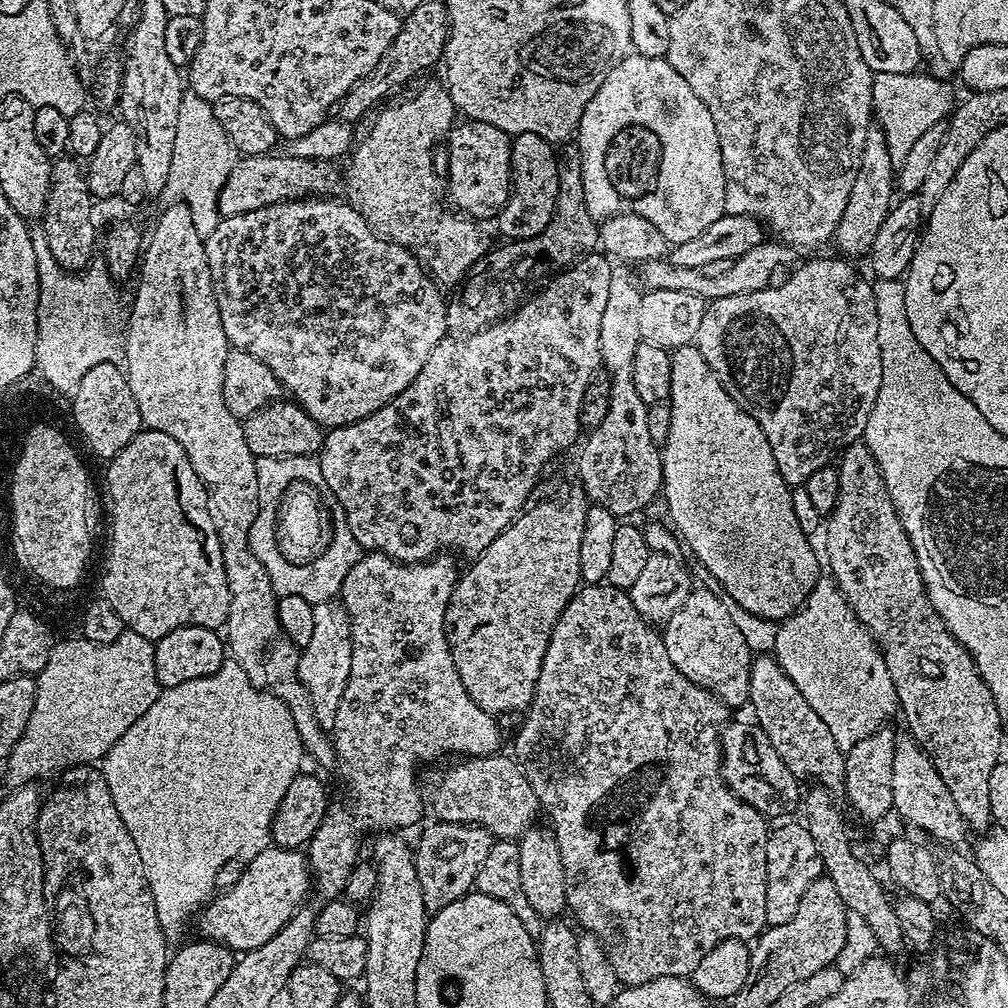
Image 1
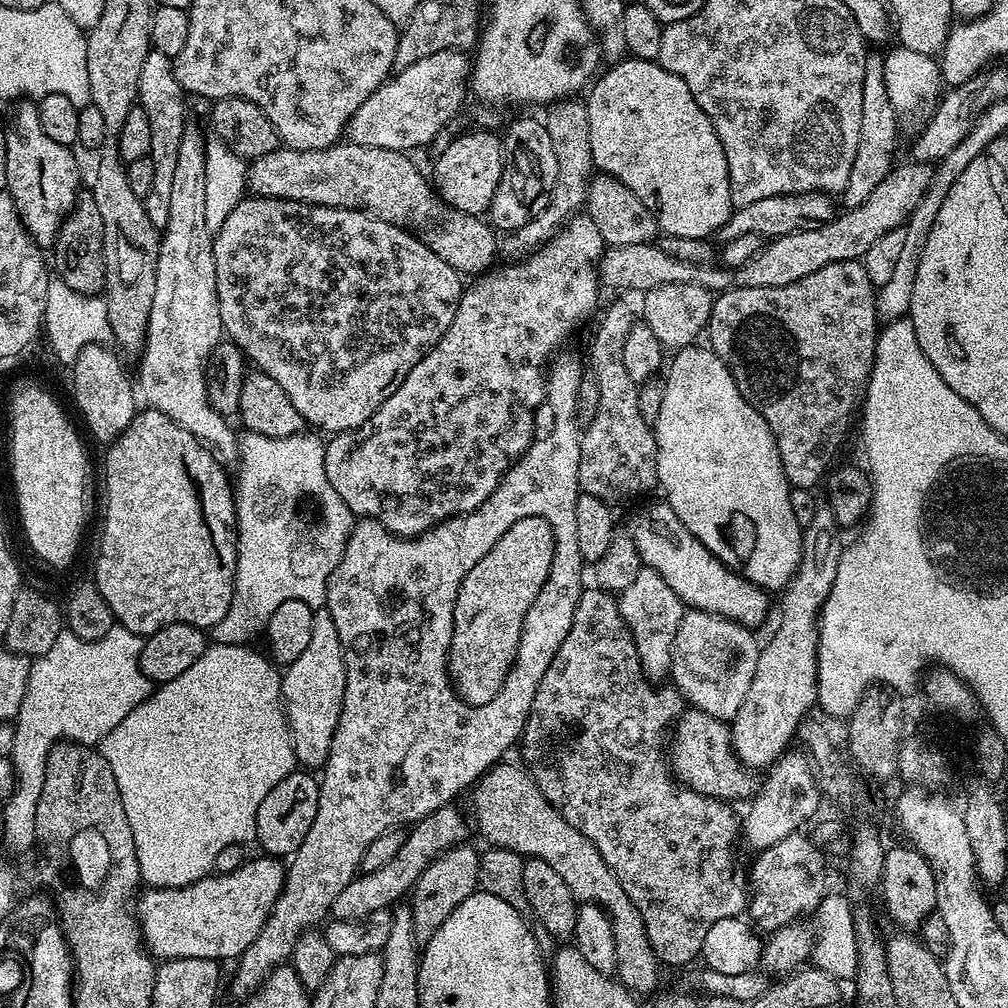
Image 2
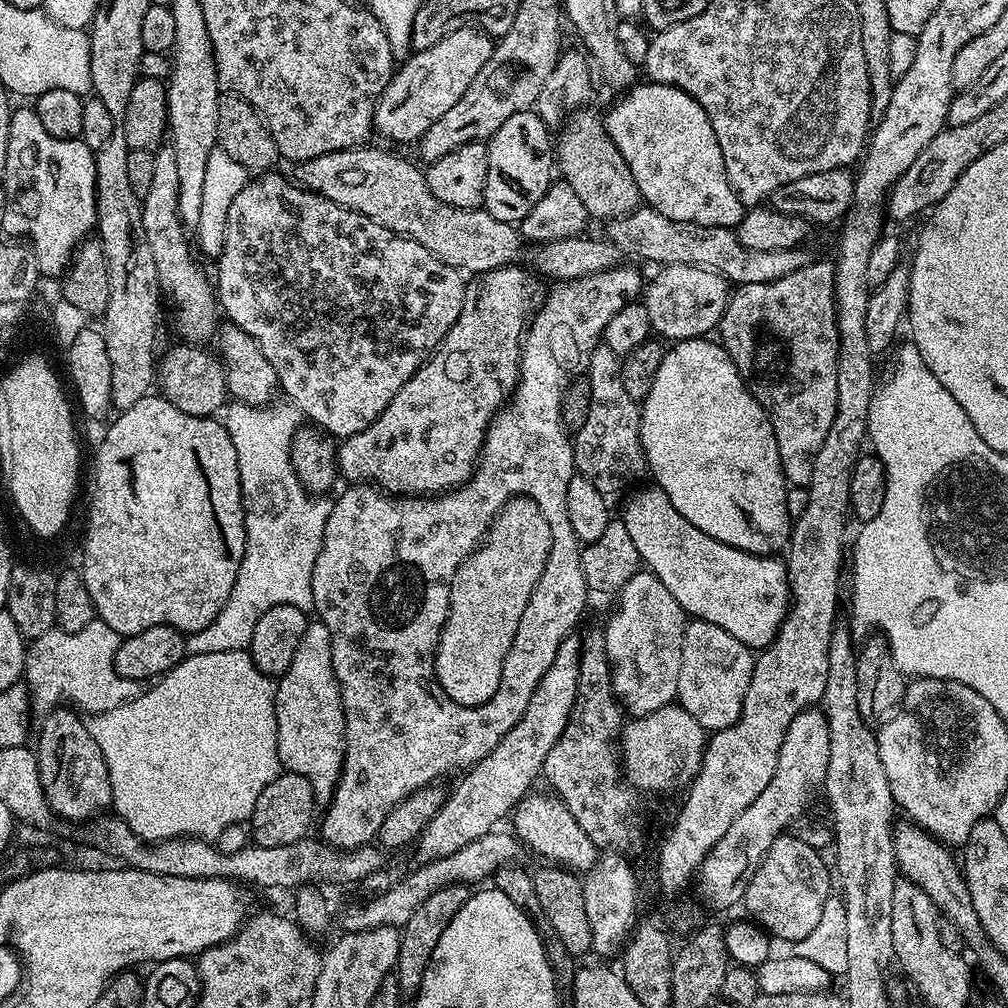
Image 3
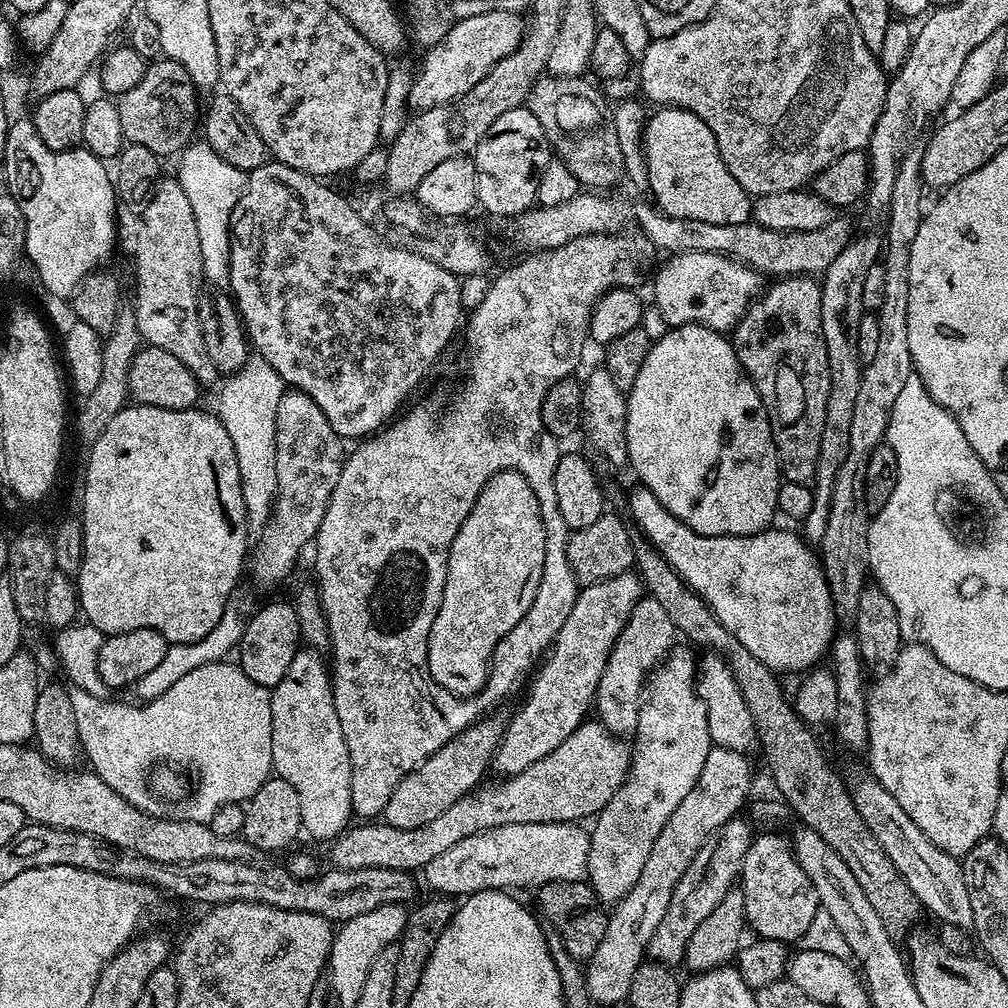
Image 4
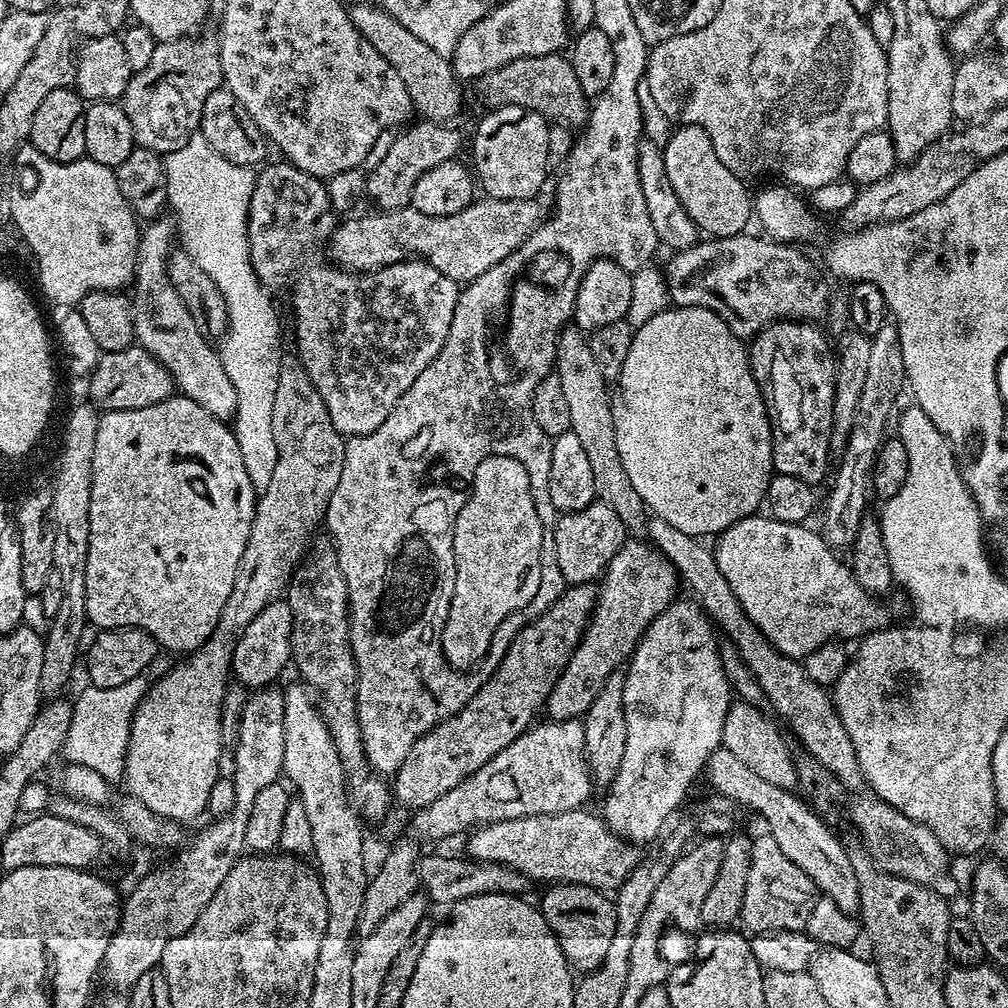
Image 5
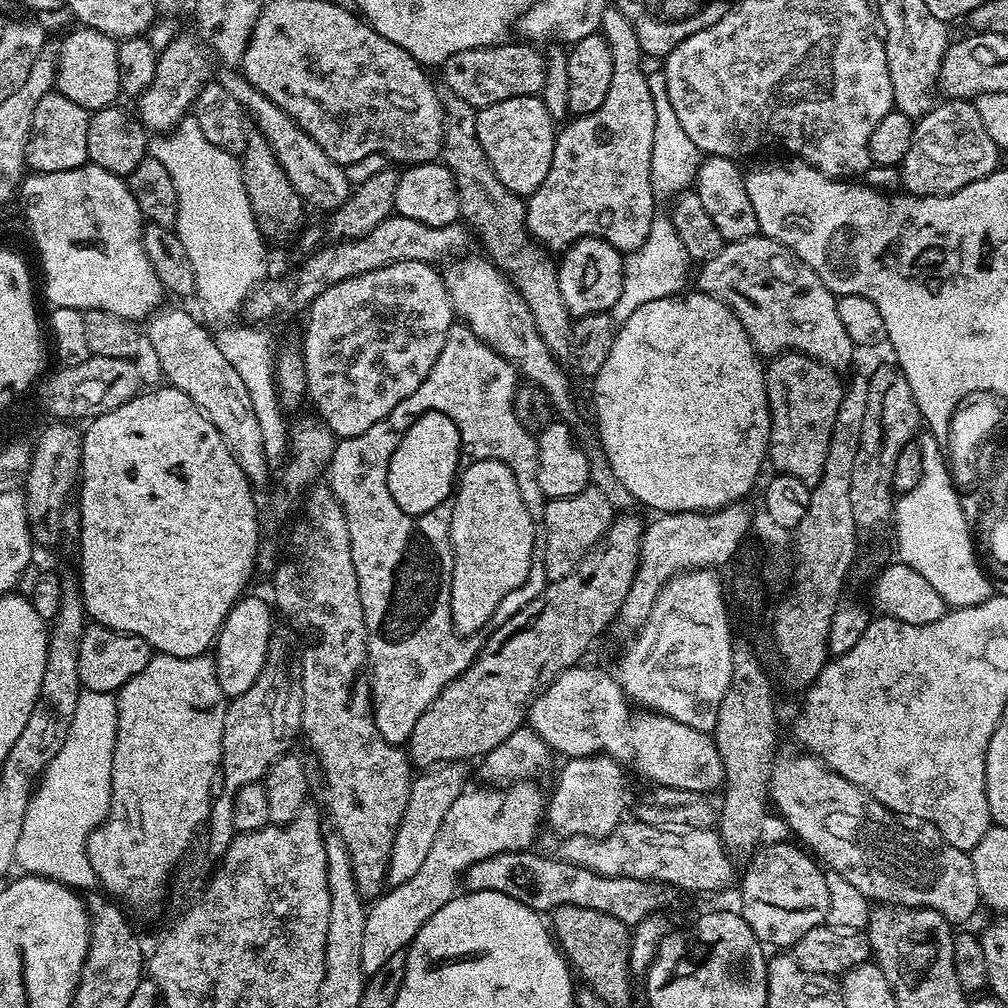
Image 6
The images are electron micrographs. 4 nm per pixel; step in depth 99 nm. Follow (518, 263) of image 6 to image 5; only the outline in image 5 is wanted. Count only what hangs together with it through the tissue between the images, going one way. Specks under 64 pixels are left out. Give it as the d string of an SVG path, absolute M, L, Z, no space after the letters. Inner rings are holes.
M375 2L351 5L348 8L348 16L362 36L374 46L374 50L378 50L378 54L382 54L382 58L386 58L386 62L394 66L394 74L402 78L406 86L406 94L410 95L413 109L418 114L420 112L419 115L423 119L436 123L455 121L454 118L459 114L464 100L460 97L462 86L449 57L438 54L433 47L416 38L402 26L402 23L391 17ZM565 326L560 329L560 337L556 343L554 375L558 378L558 382L562 382L562 391L570 410L571 431L582 445L586 459L590 461L596 500L610 506L610 510L614 510L614 514L622 518L625 529L633 537L647 537L646 526L650 519L647 509L642 498L638 498L638 490L634 490L626 469L622 467L622 458L618 458L609 381L602 378L602 370L598 370L598 362L594 362L589 337L575 326Z

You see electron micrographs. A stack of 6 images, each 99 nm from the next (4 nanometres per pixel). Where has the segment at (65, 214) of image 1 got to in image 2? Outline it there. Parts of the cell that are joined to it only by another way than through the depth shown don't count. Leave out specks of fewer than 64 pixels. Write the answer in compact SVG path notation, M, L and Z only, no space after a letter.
M91 191L79 193L75 209L65 216L56 231L56 240L50 246L50 264L58 279L79 296L100 296L103 293L106 278L104 227L102 214L98 214L98 202L94 202Z

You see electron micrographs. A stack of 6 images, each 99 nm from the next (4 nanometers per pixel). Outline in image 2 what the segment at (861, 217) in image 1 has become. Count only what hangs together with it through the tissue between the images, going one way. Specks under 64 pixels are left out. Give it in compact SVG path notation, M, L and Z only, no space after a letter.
M865 55L864 77L862 78L862 119L858 138L858 154L847 178L847 186L840 193L840 202L845 209L861 205L870 196L871 191L885 178L893 166L892 154L896 144L895 136L898 130L898 110L890 102L886 91L886 70L884 56Z

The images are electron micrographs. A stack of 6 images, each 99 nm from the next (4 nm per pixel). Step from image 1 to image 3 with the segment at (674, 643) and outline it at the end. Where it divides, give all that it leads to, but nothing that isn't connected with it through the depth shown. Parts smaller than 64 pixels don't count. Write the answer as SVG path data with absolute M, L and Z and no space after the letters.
M689 619L684 625L684 637L682 638L682 670L678 670L678 690L676 691L676 700L681 708L685 708L687 712L694 718L698 718L700 725L709 733L720 732L723 728L734 726L734 722L738 722L740 717L740 705L742 703L742 682L748 681L752 676L752 665L754 663L753 649L744 645L742 642L734 638L733 634L727 633L720 625L706 620Z

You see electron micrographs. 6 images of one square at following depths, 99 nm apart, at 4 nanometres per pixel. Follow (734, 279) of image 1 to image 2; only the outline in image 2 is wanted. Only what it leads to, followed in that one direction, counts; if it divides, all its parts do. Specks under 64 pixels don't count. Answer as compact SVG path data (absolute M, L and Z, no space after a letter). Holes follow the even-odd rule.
M897 163L861 205L841 211L816 228L769 239L755 257L735 269L735 283L741 288L790 286L790 282L798 282L798 278L806 278L806 274L814 274L814 270L827 264L863 258L866 250L870 250L882 234L901 227L907 221L914 206L918 206L928 192L933 165L909 163ZM649 242L646 244L631 244L630 246L608 246L604 249L604 255L598 261L598 280L601 285L604 284L608 288L621 288L622 291L637 292L643 294L654 290L663 284L700 284L703 288L709 290L720 290L729 283L728 276L723 267L708 268L712 266L705 266L704 264L694 264L688 260L682 260L679 257L672 255L663 247L655 248L655 243Z

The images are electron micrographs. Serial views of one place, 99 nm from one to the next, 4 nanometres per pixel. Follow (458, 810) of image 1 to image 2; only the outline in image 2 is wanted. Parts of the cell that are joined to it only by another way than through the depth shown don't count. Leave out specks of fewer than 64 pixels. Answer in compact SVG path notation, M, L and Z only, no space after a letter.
M501 762L488 769L475 785L476 820L480 823L481 834L489 840L489 845L509 848L519 856L554 866L562 882L566 882L566 886L570 886L581 901L593 902L604 908L612 917L616 947L615 975L633 994L655 993L662 965L656 959L656 951L646 934L646 922L642 922L638 906L634 906L626 890L622 890L618 878L600 851L580 831L570 826L570 822L566 822L560 811L544 797L527 767L508 763Z

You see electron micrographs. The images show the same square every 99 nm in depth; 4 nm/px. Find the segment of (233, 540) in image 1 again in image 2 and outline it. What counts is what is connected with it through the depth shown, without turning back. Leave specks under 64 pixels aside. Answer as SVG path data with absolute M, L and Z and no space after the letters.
M188 130L178 146L178 166L174 166L174 183L170 190L170 218L163 224L160 236L160 253L154 278L154 306L150 306L148 336L144 340L144 351L138 360L138 388L142 396L144 391L151 407L169 416L178 426L194 434L205 445L235 445L238 440L237 433L232 433L228 429L229 421L212 408L212 403L208 401L208 384L204 379L205 364L225 335L216 293L213 239L214 234L206 226L206 140L198 133Z

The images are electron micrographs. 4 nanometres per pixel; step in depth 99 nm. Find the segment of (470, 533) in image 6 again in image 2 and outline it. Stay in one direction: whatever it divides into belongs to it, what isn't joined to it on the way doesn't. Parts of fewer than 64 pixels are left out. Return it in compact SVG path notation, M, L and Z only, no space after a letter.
M522 518L514 522L510 530L494 542L490 554L486 554L486 558L464 576L454 606L448 670L460 699L467 704L479 706L490 702L498 694L502 682L506 682L506 674L511 670L518 650L526 610L530 610L538 590L542 590L553 558L554 538L550 526L542 518Z

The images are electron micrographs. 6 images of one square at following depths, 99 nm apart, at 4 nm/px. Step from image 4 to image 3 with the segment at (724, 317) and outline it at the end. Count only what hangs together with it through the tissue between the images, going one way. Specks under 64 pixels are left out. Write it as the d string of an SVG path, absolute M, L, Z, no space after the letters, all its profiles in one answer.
M665 264L642 292L646 314L650 314L653 333L668 342L695 340L709 335L717 327L728 305L729 281L710 270L685 264Z

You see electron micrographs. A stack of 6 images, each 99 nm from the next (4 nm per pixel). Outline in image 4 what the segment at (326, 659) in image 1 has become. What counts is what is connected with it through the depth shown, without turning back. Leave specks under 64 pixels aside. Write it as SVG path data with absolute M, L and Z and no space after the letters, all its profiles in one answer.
M301 647L294 654L294 662L290 662L290 670L286 670L286 678L271 689L272 701L272 767L275 775L281 776L294 790L298 790L298 798L302 801L302 822L306 832L316 840L331 842L349 827L353 819L352 799L350 798L350 750L346 750L346 738L342 734L342 722L338 722L338 710L334 710L332 697L332 678L329 665L319 651L311 647Z

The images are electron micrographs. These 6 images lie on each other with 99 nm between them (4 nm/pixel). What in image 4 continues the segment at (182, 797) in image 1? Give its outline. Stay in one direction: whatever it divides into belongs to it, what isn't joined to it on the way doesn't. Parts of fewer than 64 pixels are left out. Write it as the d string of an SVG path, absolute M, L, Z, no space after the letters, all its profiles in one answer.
M219 660L210 665L199 666L198 669L192 670L190 673L183 675L182 678L175 682L170 690L164 694L147 702L135 702L136 704L122 704L116 700L106 700L103 695L95 696L88 693L86 689L79 687L69 687L70 703L74 706L74 722L78 722L78 736L80 738L80 746L83 755L88 756L91 771L95 772L98 778L102 778L102 782L106 782L106 786L110 786L110 790L114 790L118 794L122 794L122 798L126 798L126 802L130 802L134 806L138 806L138 810L143 812L159 813L160 804L155 800L153 789L150 787L150 773L157 766L179 766L181 769L189 768L190 771L196 772L196 793L192 797L189 795L187 819L197 820L203 824L215 821L215 816L219 814L220 808L224 808L227 804L240 804L252 799L252 795L261 788L267 780L273 775L272 767L272 715L270 714L270 702L272 701L272 693L269 689L264 688L258 682L254 682L254 678L250 678L243 670L240 669L239 663L225 662Z

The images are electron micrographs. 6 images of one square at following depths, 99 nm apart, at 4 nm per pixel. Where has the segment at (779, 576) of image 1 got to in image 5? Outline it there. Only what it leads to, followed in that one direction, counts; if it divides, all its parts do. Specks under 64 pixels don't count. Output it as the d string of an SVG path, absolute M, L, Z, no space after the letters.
M669 306L654 314L650 322L632 333L630 350L626 350L626 362L622 362L620 379L615 381L612 396L612 417L614 418L614 438L618 442L618 458L626 469L638 498L642 498L645 508L652 516L664 518L670 526L682 530L683 534L697 538L715 537L726 531L732 523L761 511L768 494L768 483L772 480L772 422L768 415L765 393L758 386L752 373L752 361L745 341L740 340L726 326L724 319L705 308L678 308Z

